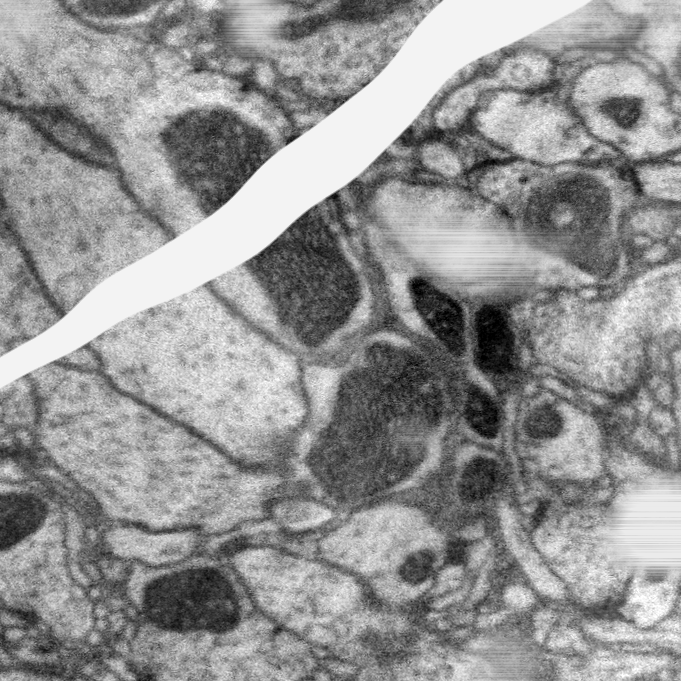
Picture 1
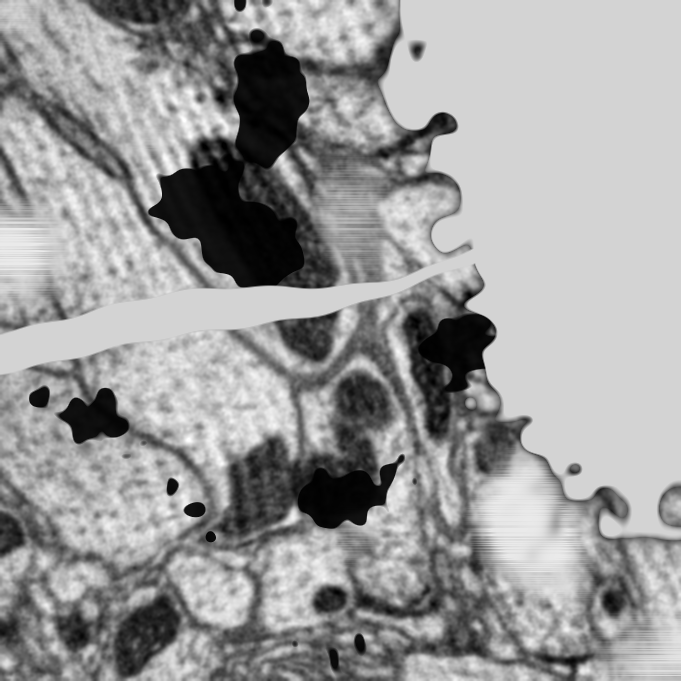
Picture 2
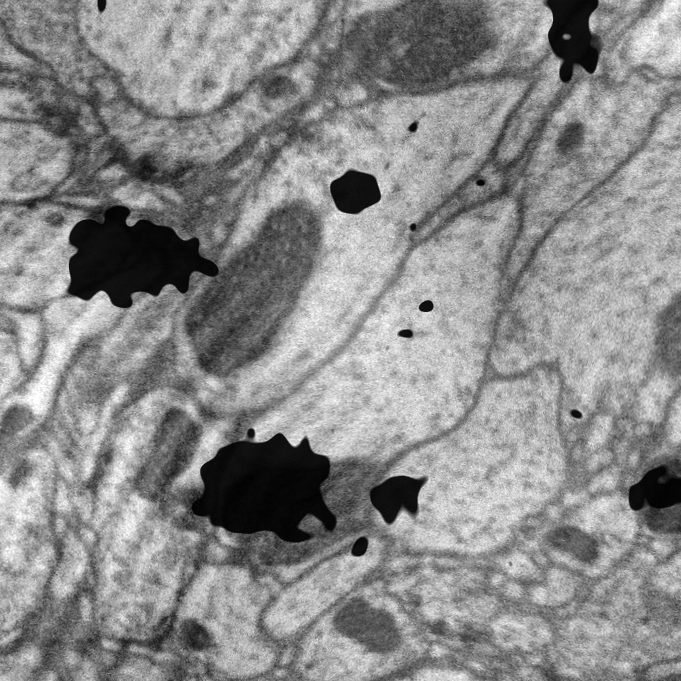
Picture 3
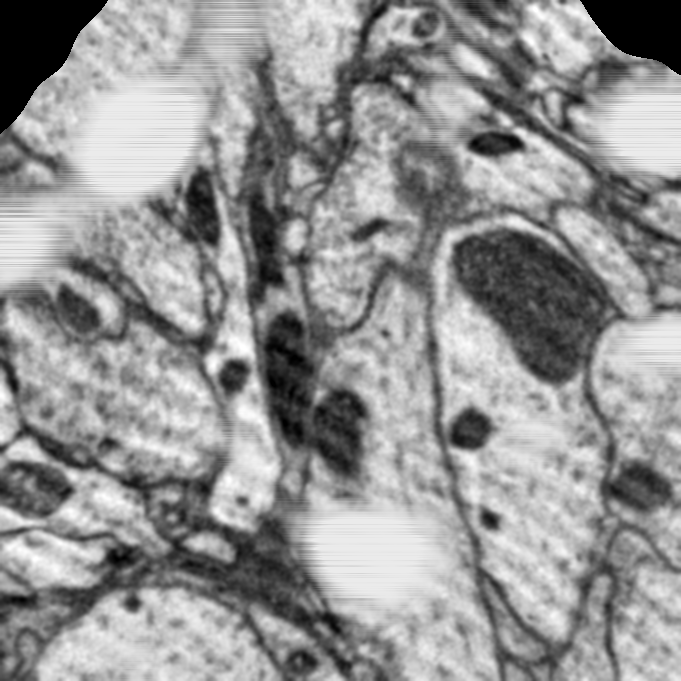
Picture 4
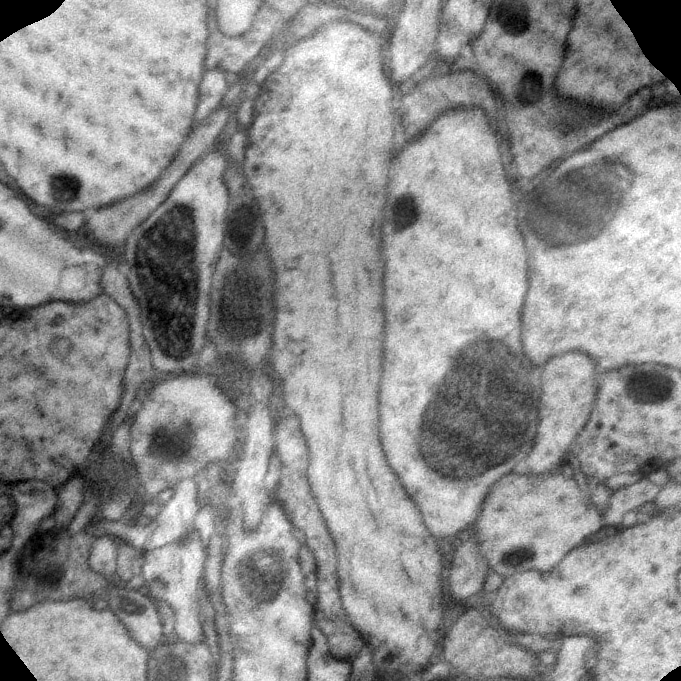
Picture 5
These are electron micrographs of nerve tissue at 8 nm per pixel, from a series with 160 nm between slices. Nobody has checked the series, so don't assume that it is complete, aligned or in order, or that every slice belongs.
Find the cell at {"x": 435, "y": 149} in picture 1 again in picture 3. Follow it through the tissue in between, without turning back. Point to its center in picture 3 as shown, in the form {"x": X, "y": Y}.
{"x": 131, "y": 194}

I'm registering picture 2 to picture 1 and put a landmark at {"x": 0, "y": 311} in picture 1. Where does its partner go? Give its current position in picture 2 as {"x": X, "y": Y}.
{"x": 7, "y": 300}

